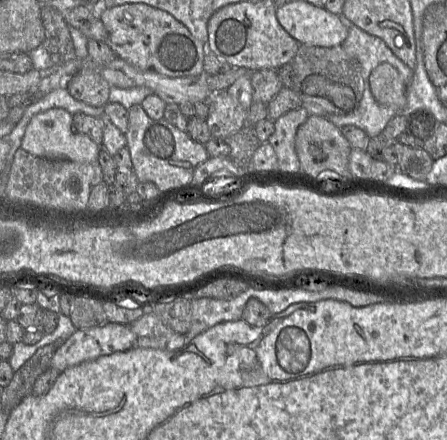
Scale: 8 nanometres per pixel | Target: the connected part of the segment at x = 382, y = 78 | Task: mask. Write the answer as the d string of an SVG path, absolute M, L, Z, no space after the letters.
M381 63L371 71L369 87L378 104L398 109L399 114L405 108L407 85L398 70L389 63Z

